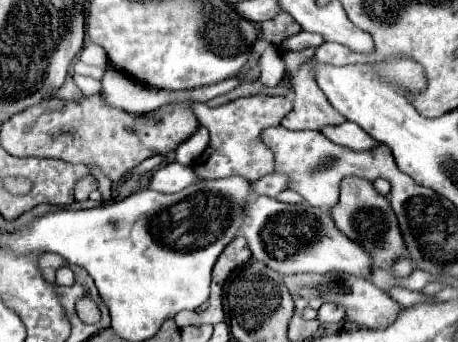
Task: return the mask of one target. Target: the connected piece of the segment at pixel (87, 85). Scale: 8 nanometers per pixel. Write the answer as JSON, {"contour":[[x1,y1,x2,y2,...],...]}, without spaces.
{"contour":[[73,76,73,80,83,94,99,94,101,92,99,80,93,80,93,78,87,78,87,76]]}

